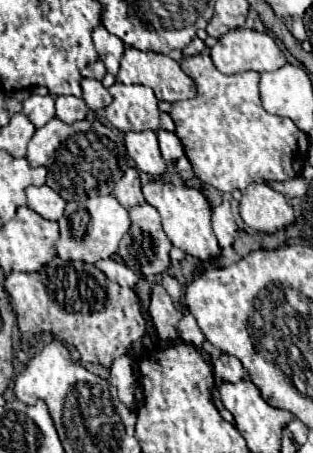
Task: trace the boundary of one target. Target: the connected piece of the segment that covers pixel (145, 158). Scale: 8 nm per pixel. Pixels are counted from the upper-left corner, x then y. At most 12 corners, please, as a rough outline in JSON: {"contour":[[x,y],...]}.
{"contour":[[153,131],[125,133],[137,169],[155,177],[167,173]]}

